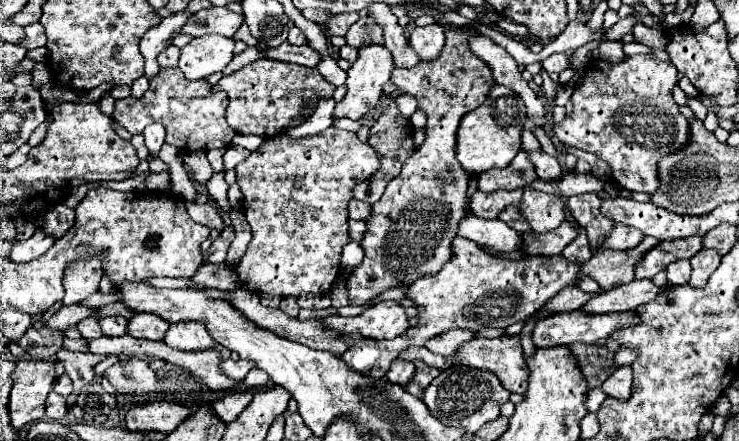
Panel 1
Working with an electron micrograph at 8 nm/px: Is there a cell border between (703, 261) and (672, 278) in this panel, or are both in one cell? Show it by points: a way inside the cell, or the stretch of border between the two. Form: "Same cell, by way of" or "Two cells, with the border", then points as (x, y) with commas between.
Two cells, with the border (688, 284), (692, 271), (689, 260)

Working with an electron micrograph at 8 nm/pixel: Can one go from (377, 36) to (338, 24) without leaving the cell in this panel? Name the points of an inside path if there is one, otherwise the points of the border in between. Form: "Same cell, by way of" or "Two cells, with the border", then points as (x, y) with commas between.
Two cells, with the border (345, 36), (347, 34), (347, 31), (349, 30), (349, 27), (353, 25), (355, 21), (358, 21), (360, 18)

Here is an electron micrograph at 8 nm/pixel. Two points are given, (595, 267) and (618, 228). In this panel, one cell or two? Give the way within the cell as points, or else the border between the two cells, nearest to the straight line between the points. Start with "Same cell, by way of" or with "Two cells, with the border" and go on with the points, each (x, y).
Two cells, with the border (599, 250), (606, 251), (607, 249), (633, 249), (633, 247), (636, 247), (640, 244), (640, 242), (644, 239), (644, 236)

